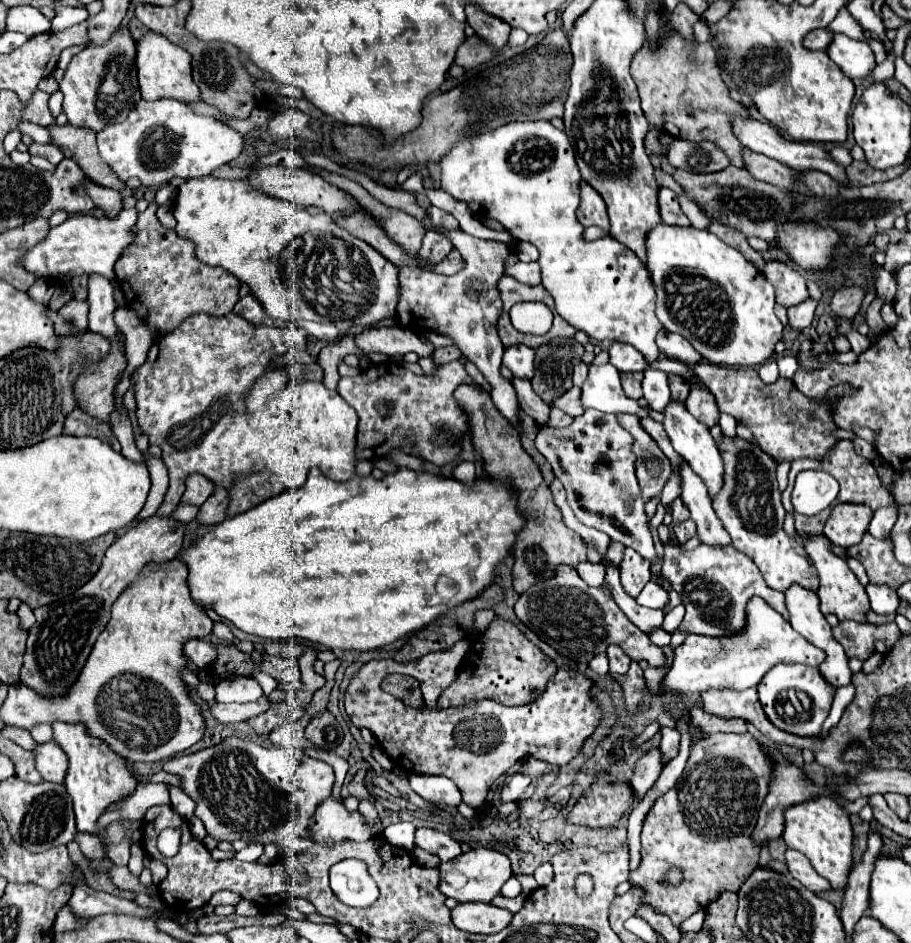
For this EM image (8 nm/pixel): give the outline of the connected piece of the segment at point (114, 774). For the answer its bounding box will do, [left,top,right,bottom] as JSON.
[53,722,137,834]

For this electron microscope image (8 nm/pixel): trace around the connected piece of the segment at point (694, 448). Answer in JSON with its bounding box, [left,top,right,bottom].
[663,400,723,496]

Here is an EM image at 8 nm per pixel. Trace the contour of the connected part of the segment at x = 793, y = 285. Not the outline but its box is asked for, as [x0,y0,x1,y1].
[763,260,809,308]

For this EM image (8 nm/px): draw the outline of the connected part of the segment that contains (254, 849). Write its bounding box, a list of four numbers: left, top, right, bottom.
[235,842,263,862]

